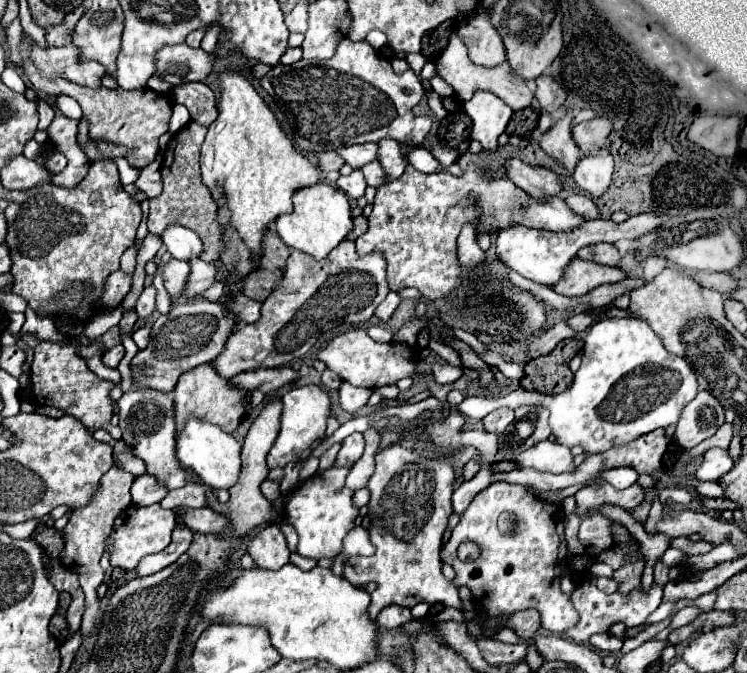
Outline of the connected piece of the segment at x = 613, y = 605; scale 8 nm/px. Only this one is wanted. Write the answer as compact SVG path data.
M584 581L578 591L572 593L572 603L574 607L578 609L580 613L580 621L576 627L572 627L566 635L570 639L574 639L576 643L588 643L588 639L596 633L604 633L608 631L608 627L612 623L618 623L622 621L626 627L636 627L636 625L642 625L646 621L646 617L660 605L662 601L662 587L658 587L656 583L652 584L652 589L650 593L642 593L642 591L634 591L630 595L618 595L618 593L604 593L596 587L596 583L588 583Z

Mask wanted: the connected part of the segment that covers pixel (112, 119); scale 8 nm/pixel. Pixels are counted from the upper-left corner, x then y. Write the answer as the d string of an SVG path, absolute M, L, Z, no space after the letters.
M20 43L20 51L24 57L24 71L28 81L32 83L34 89L38 91L56 91L56 93L64 93L70 95L72 99L78 101L78 105L82 107L82 119L88 123L88 135L94 139L104 139L104 141L112 141L112 143L120 143L132 149L130 153L130 165L136 169L146 167L148 163L154 161L156 153L158 153L158 137L162 133L168 131L168 121L172 115L172 103L166 95L156 93L152 89L134 89L134 91L126 91L126 89L106 89L100 87L98 91L94 89L86 89L80 85L74 85L70 81L64 81L62 77L58 79L44 79L38 69L34 67L34 63L30 61L30 45Z

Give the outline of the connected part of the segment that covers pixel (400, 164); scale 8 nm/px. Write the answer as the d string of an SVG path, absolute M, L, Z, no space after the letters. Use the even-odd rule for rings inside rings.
M384 139L376 145L378 145L378 163L386 171L386 181L398 179L408 165L402 151L400 151L400 143L394 139Z

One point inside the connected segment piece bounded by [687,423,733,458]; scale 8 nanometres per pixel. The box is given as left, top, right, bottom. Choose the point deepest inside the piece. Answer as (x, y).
(722, 438)

